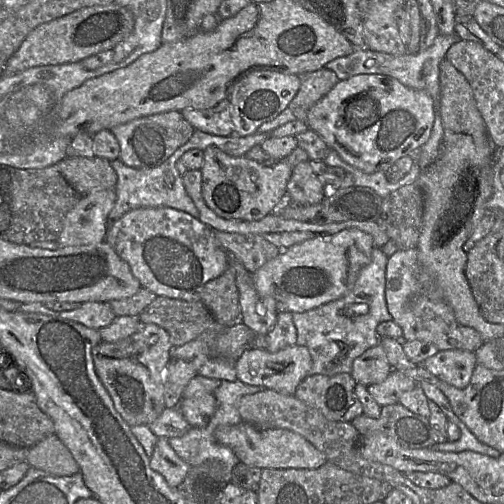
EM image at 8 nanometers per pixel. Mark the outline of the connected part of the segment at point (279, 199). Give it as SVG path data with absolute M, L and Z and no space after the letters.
M215 146L204 151L202 196L206 205L225 219L245 221L261 220L275 213L287 197L287 184L293 168L310 160L308 153L297 146L290 155L272 166L263 166L246 156L230 156Z

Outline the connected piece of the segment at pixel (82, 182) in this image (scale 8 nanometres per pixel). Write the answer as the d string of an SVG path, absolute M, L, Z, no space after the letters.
M66 157L56 166L82 196L96 190L114 189L117 184L117 173L111 161L101 157Z

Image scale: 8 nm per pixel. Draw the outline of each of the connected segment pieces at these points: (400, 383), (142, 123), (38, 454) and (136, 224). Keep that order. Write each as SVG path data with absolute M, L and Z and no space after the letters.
M393 370L379 384L367 386L368 392L380 406L398 403L400 396L413 390L418 383L406 376L402 371Z
M168 111L140 117L110 129L120 145L119 159L133 168L153 168L167 160L192 137L194 127L180 111Z
M55 435L27 449L26 463L54 476L72 476L80 472L80 467L70 450Z
M143 207L128 211L116 221L109 223L105 241L129 264L133 275L138 279L141 286L155 293L157 296L165 296L185 301L199 301L201 299L201 290L203 286L208 281L222 275L230 266L230 255L227 254L225 249L221 247L217 241L214 230L201 222L199 218L194 218L190 214L172 207Z

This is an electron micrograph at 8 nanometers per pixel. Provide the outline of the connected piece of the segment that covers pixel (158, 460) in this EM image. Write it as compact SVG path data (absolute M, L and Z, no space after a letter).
M158 437L153 454L149 458L150 467L160 473L170 487L177 488L192 466L176 454L168 439L167 437Z

